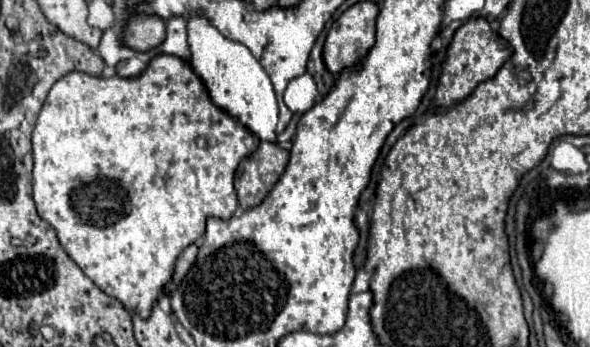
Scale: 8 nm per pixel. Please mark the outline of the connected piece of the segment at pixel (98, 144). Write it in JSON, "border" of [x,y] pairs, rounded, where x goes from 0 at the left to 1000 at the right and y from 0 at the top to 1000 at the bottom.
{"border":[[[264,159],[251,193],[234,222],[159,222],[142,205],[122,205],[98,228],[85,268],[78,274],[78,291],[71,303],[71,320],[64,331],[58,383],[54,383],[54,447],[58,447],[58,510],[54,510],[54,545],[58,545],[58,585],[64,602],[64,620],[85,643],[95,660],[98,695],[119,735],[119,746],[149,793],[180,850],[197,856],[214,890],[231,896],[234,908],[247,914],[254,908],[254,885],[268,867],[275,850],[278,821],[292,804],[292,775],[298,741],[325,706],[332,689],[342,683],[346,637],[363,620],[373,631],[390,631],[397,608],[403,602],[403,568],[397,545],[397,499],[403,470],[424,447],[437,424],[437,395],[427,389],[403,343],[366,308],[342,239],[342,228],[332,216],[325,187],[298,159]]]}

